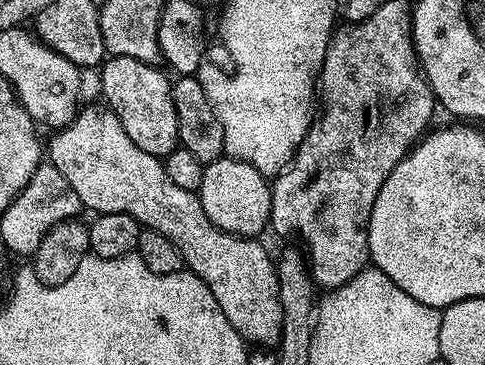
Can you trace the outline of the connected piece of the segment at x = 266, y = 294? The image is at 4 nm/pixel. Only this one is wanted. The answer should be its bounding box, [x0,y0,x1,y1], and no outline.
[46,105,282,349]

